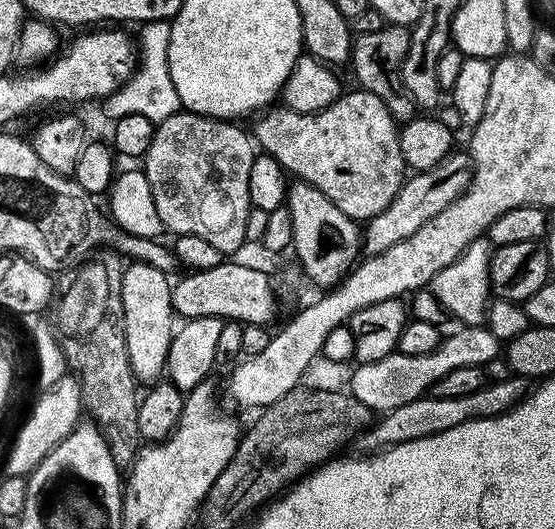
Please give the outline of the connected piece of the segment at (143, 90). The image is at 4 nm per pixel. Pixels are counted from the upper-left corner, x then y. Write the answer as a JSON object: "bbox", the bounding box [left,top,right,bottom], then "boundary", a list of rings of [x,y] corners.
{"bbox":[102,20,182,125],"boundary":[[[166,20],[146,21],[137,35],[137,63],[134,75],[102,103],[104,114],[117,121],[128,114],[142,114],[155,125],[182,109],[173,78],[169,75],[168,46],[170,23]]]}

